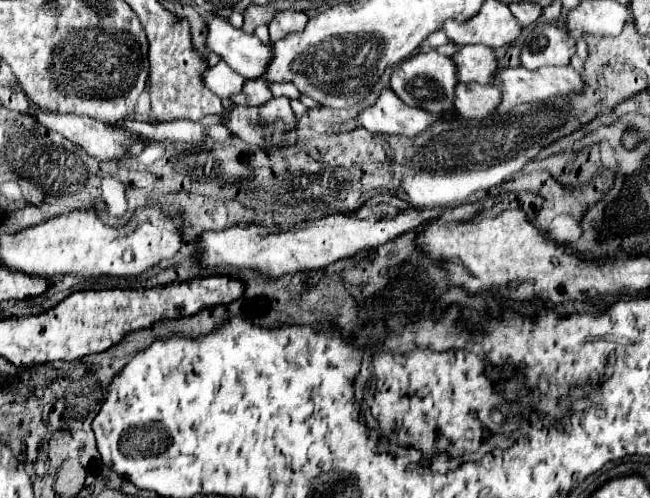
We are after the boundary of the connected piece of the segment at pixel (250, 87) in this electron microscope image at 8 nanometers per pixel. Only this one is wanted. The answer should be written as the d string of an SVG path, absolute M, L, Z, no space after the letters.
M255 79L255 81L245 81L243 85L243 91L237 93L237 95L231 95L231 99L237 103L237 105L253 105L253 107L259 107L259 105L265 105L265 101L269 101L273 95L267 87L267 81L263 79Z

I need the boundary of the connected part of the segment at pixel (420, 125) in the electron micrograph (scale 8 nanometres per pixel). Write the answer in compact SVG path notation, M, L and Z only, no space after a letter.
M383 89L377 103L359 113L359 121L371 133L405 137L415 137L437 123L431 113L405 105L391 89Z

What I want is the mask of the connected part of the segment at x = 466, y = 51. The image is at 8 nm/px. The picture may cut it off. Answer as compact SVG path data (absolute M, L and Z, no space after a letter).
M487 45L459 47L451 59L457 67L459 83L491 85L491 77L495 77L495 69L499 69L499 61L493 49Z

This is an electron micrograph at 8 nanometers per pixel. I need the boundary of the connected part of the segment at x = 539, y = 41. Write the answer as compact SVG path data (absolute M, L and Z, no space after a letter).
M533 23L527 29L521 47L521 63L525 69L541 69L551 65L569 65L575 55L575 37L555 23Z

